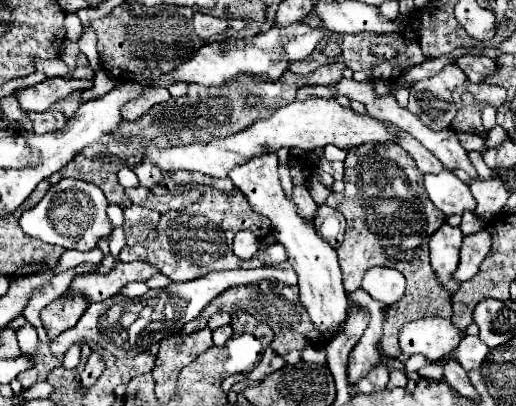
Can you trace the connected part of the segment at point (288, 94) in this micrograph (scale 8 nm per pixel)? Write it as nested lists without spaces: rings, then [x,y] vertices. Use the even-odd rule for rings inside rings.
[[[344,63],[322,65],[308,75],[296,75],[292,71],[282,73],[280,79],[268,81],[260,77],[236,77],[236,81],[228,81],[224,87],[204,87],[190,83],[186,97],[162,101],[152,105],[142,117],[136,121],[124,121],[116,133],[144,133],[144,137],[152,137],[156,145],[190,145],[192,141],[212,141],[214,137],[230,137],[232,133],[240,133],[240,129],[248,129],[252,121],[260,121],[260,117],[270,117],[272,109],[280,109],[280,105],[288,105],[294,101],[296,91],[304,85],[332,85],[332,81],[340,81],[342,71],[346,69]],[[244,95],[258,95],[262,97],[262,105],[256,109],[244,107]]]

